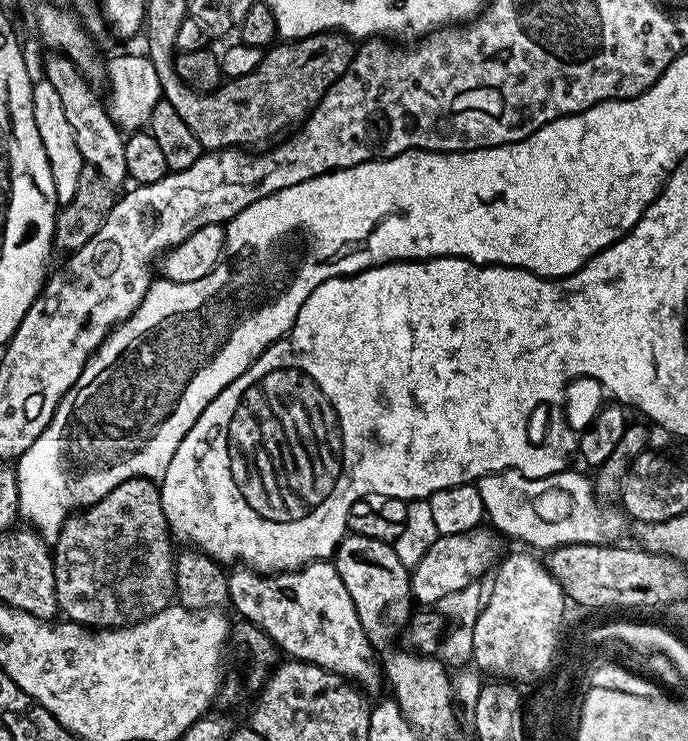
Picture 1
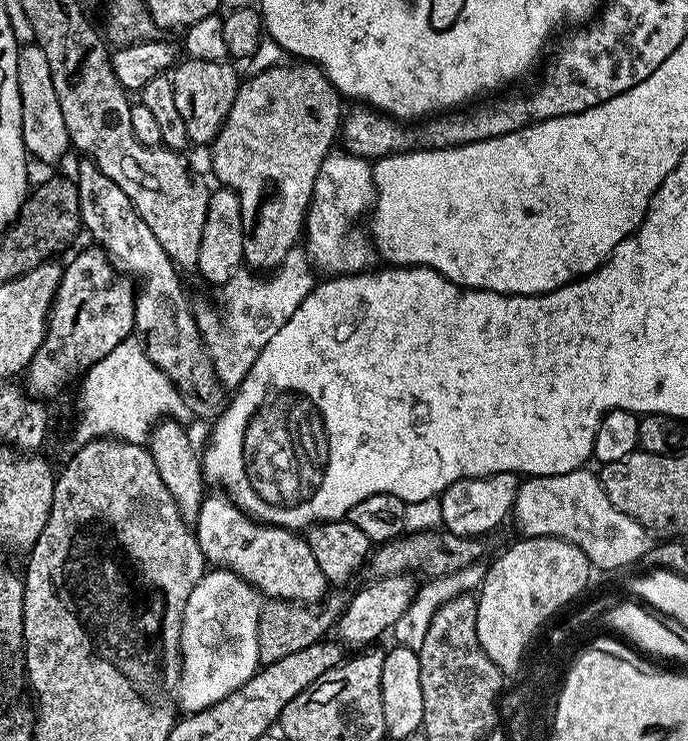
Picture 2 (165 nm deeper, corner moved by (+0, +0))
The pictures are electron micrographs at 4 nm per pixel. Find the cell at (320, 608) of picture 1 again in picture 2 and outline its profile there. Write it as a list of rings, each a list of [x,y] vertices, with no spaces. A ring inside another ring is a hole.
[[[223,494],[205,495],[194,533],[205,561],[213,569],[232,572],[251,584],[261,597],[312,606],[323,601],[324,591],[329,591],[328,579],[322,574],[303,535],[253,520]]]

